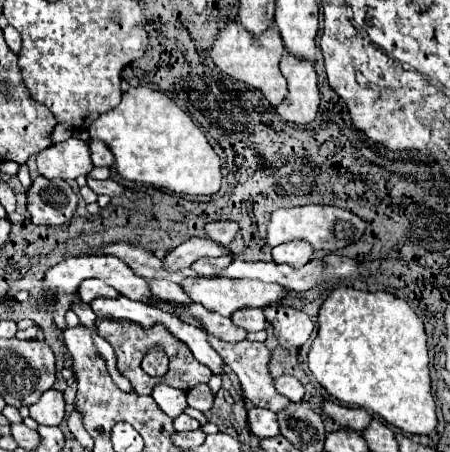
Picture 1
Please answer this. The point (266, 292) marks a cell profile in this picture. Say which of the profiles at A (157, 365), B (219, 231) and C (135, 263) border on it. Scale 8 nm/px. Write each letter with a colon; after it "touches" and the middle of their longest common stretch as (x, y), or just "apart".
A: apart
B: apart
C: touches (190, 276)

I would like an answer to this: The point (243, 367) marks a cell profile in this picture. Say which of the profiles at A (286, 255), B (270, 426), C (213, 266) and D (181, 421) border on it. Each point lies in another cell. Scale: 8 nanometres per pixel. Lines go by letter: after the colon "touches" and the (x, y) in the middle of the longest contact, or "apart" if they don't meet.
A: apart
B: touches (264, 408)
C: apart
D: apart

